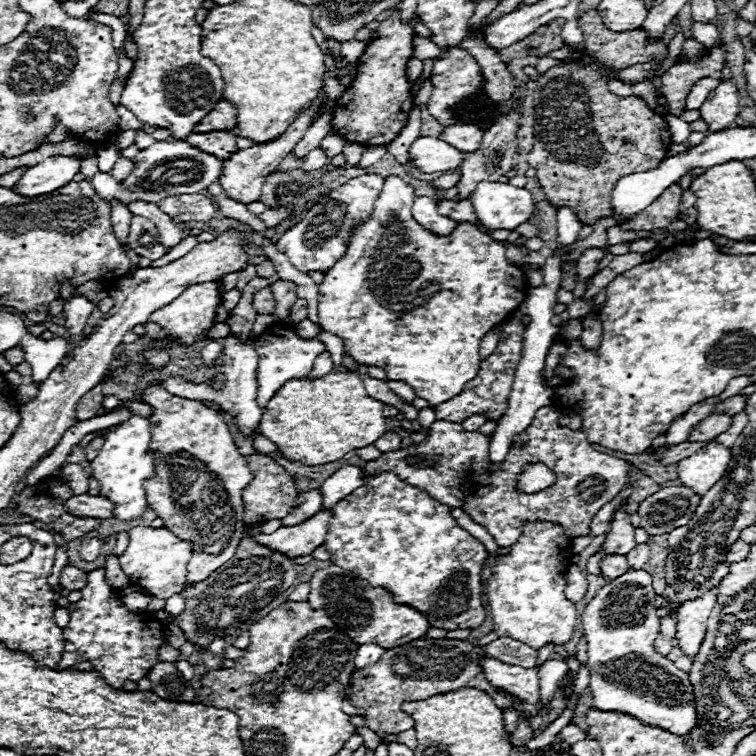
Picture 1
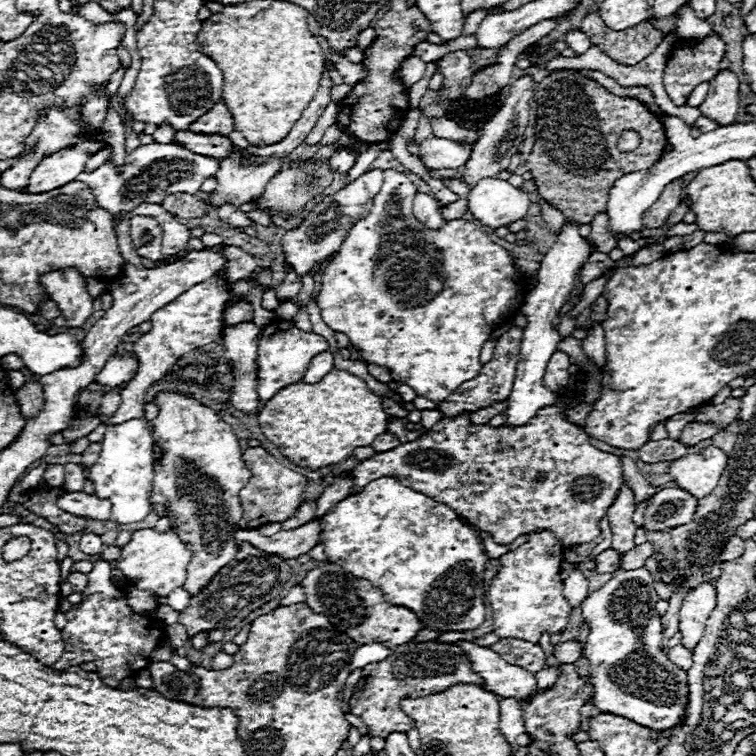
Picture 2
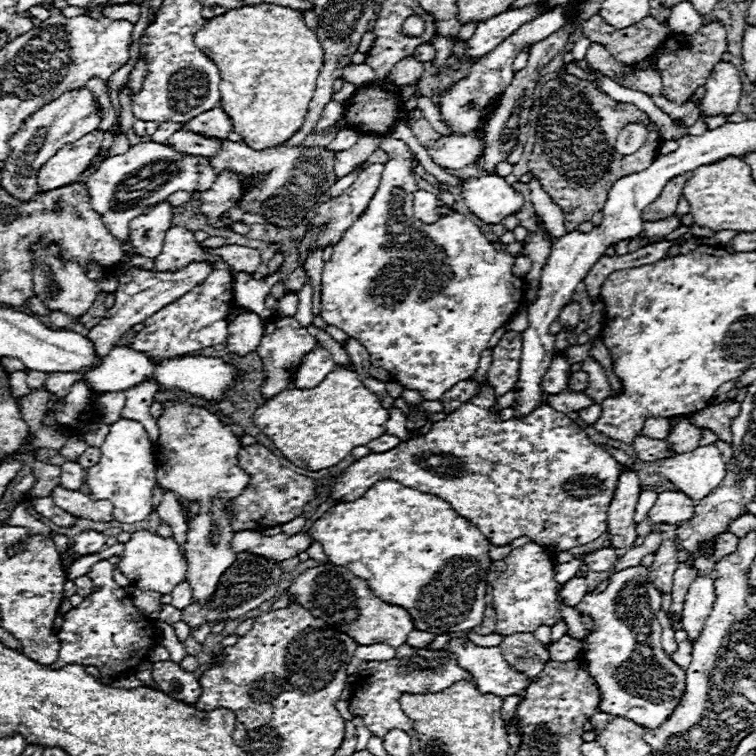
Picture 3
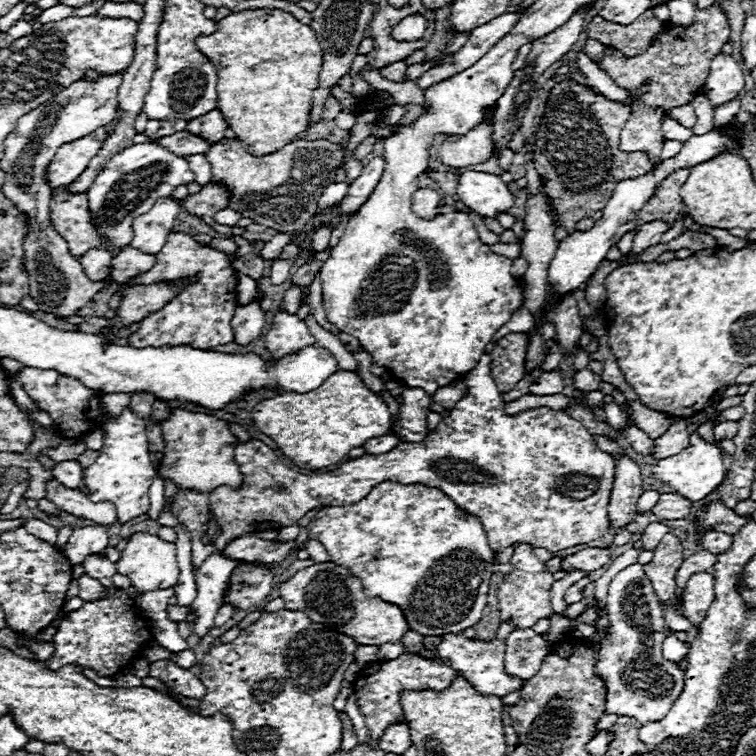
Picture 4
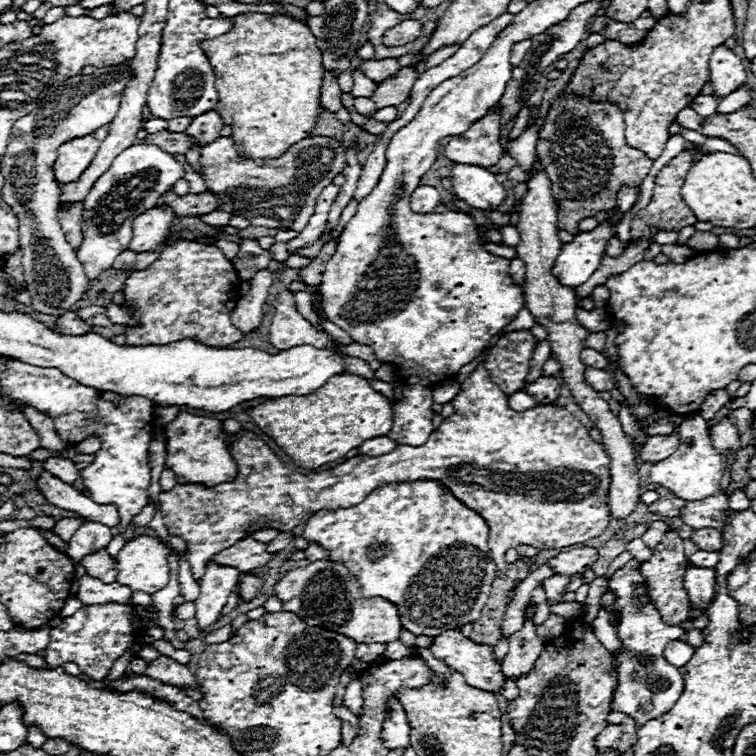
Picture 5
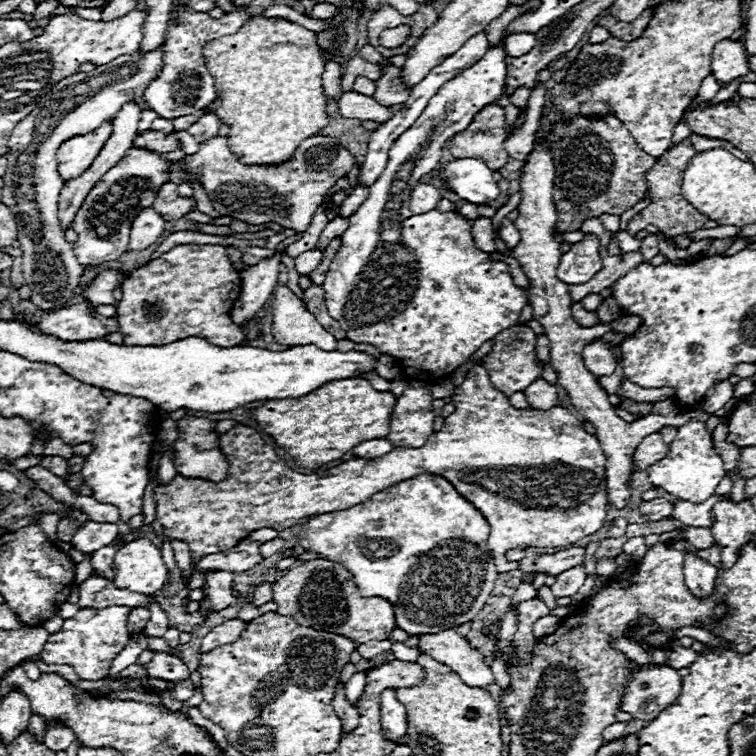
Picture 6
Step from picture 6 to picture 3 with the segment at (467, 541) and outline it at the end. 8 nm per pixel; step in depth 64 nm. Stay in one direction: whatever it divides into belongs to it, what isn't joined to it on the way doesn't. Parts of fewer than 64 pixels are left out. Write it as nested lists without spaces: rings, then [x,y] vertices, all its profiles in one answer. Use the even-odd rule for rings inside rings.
[[[380,480],[370,486],[362,498],[340,502],[324,512],[324,516],[312,524],[310,534],[324,546],[330,562],[350,568],[354,576],[366,580],[374,596],[406,608],[418,630],[446,634],[472,630],[482,624],[486,608],[484,578],[488,574],[486,564],[490,562],[488,540],[472,522],[458,516],[448,502],[414,488],[406,488],[396,480]]]

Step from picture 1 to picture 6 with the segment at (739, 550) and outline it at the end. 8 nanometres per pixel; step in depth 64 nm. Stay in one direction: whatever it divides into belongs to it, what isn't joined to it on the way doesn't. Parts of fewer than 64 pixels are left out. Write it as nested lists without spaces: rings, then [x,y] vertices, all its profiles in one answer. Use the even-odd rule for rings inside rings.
[[[686,528],[686,542],[696,550],[704,550],[714,546],[714,536],[710,528]]]

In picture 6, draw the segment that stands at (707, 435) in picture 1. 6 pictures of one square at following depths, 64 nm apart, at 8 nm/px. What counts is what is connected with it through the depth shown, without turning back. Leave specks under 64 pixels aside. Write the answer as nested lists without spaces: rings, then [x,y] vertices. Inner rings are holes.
[[[658,432],[646,436],[634,452],[634,468],[646,468],[646,466],[654,464],[656,460],[662,460],[662,456],[666,456],[668,448],[670,448],[670,444],[666,444]]]

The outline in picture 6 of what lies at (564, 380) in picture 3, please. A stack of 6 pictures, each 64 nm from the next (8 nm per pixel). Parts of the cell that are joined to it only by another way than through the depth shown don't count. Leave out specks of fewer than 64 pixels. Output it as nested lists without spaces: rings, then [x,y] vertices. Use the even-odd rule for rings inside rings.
[[[544,378],[534,380],[534,384],[530,384],[524,390],[524,394],[530,402],[530,408],[538,408],[538,410],[548,410],[548,408],[556,406],[556,402],[558,402],[558,386],[546,382]]]

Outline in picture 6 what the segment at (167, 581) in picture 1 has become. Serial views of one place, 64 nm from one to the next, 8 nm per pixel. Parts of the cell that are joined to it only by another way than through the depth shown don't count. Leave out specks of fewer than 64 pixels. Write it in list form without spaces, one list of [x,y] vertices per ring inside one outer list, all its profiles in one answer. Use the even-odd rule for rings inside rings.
[[[146,538],[126,542],[114,556],[114,570],[114,584],[138,594],[154,594],[168,578],[160,548]]]

